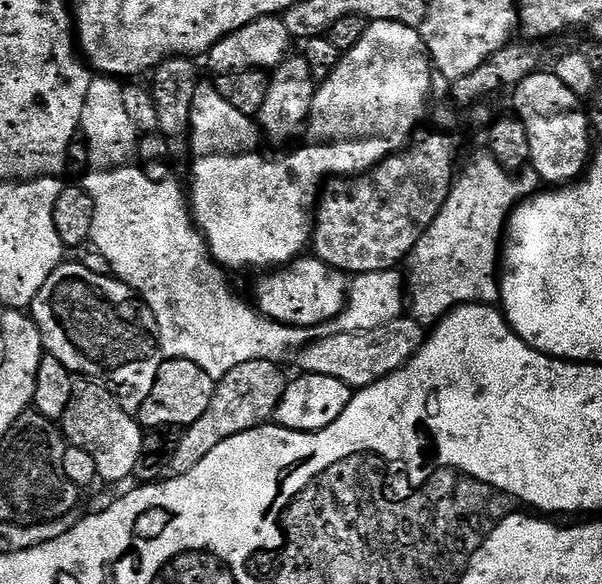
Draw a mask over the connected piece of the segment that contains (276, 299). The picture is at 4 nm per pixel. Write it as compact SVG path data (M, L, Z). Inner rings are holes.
M300 258L291 266L281 267L279 270L269 271L256 284L255 307L261 316L273 320L275 324L289 324L293 328L319 329L320 325L335 319L339 315L347 300L349 277L337 268L329 268L328 265L315 258L304 260Z

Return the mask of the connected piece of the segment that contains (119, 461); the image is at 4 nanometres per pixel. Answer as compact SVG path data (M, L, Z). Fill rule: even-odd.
M96 384L77 387L73 391L64 411L62 435L71 447L81 448L90 454L97 477L112 484L128 480L133 475L139 456L146 451L143 446L146 432L141 428L139 419L132 417L131 420Z

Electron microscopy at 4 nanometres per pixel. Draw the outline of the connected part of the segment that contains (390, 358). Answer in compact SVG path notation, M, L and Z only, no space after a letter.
M399 318L384 328L366 330L358 333L338 333L337 336L319 337L304 345L298 353L300 359L299 371L313 376L325 376L326 378L338 378L348 388L359 390L368 388L374 382L394 374L408 363L408 359L415 354L418 345L422 340L421 325L411 318Z

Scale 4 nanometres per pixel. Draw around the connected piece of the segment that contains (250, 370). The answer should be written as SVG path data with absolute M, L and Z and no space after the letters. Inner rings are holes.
M275 360L242 362L242 366L234 366L230 374L219 380L206 414L202 414L202 418L198 418L198 422L189 428L183 429L181 436L184 437L177 442L176 449L170 452L171 471L178 476L186 474L194 470L194 466L198 466L198 462L202 462L202 458L214 450L214 446L226 442L226 438L269 423L276 415L276 407L286 387L284 372L280 368L283 367Z

